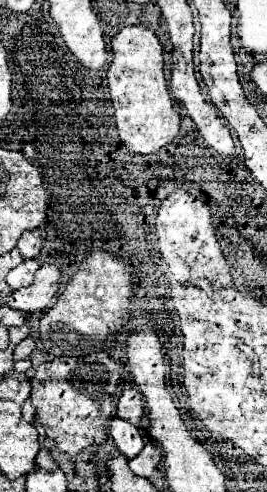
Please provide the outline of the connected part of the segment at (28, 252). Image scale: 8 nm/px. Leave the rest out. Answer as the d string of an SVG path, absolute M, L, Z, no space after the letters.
M25 231L17 241L17 249L21 251L23 259L35 259L39 255L41 247L43 247L43 239L33 231Z

